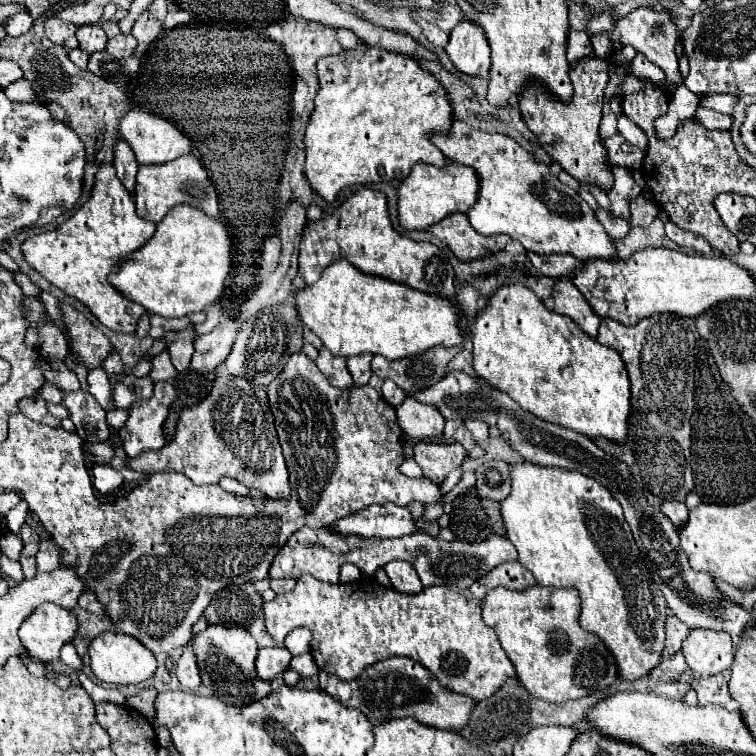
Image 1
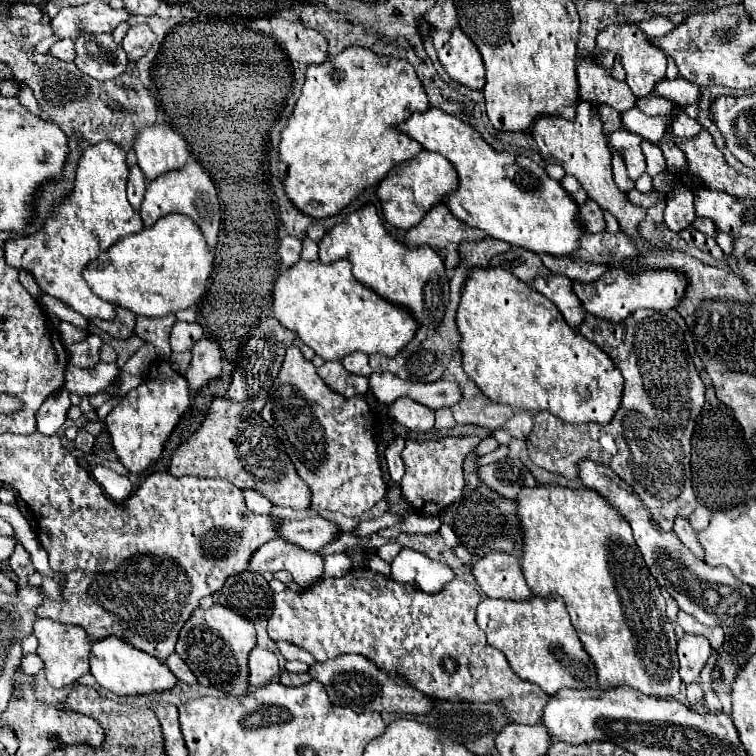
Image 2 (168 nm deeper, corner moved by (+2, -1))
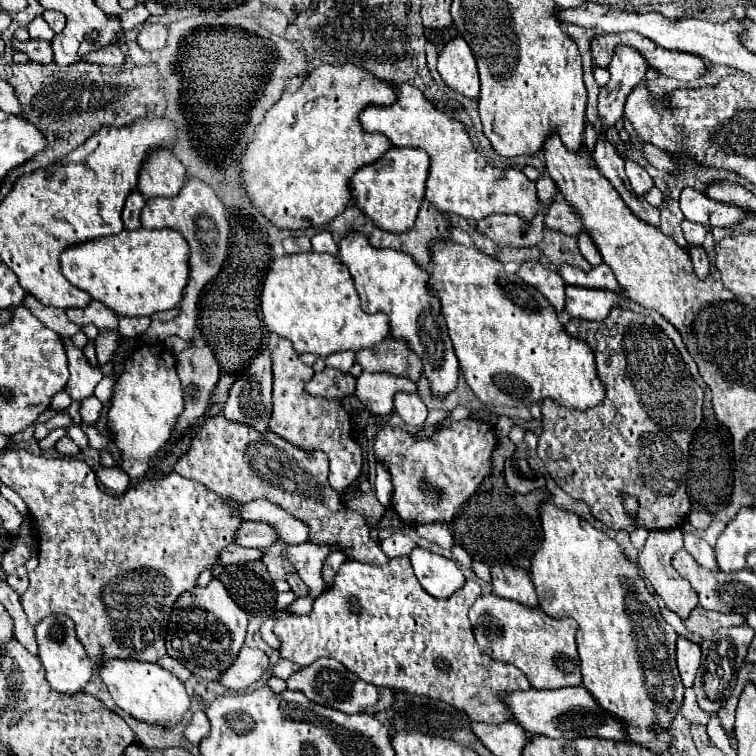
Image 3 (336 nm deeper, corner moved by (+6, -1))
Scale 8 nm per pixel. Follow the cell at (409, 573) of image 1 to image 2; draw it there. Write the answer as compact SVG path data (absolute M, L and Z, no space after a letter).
M404 547L396 559L392 561L392 573L390 577L398 583L410 583L418 587L424 593L438 593L448 581L452 581L456 575L454 571L438 561L432 561L430 557Z

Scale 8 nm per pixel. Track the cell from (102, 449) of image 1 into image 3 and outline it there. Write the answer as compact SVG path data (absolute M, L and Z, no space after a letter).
M222 415L208 417L204 421L204 427L194 435L192 445L186 455L182 455L176 463L176 473L186 475L188 479L200 481L210 491L222 497L232 497L232 499L268 499L270 503L276 503L296 519L304 521L310 527L310 543L316 545L334 545L342 549L342 553L350 559L368 563L368 565L384 565L388 557L380 549L380 541L370 537L370 525L366 523L366 517L358 511L348 511L344 507L344 499L330 487L328 483L328 463L322 451L302 451L300 447L294 447L286 439L274 435L272 431L258 433L250 425L244 423L232 423L226 421Z

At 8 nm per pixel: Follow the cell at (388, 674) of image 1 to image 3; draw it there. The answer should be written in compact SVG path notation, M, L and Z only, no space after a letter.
M328 657L316 659L310 667L304 667L292 677L288 677L286 683L288 683L288 689L302 691L310 701L324 705L324 707L330 705L332 709L338 709L344 713L376 713L376 711L388 709L392 703L390 689L382 689L382 687L362 681L352 671L348 671L342 663L338 663L336 659L328 659Z

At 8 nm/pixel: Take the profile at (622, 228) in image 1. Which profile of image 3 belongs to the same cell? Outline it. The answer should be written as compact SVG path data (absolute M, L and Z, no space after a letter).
M556 201L546 211L546 227L554 231L562 231L566 235L578 235L582 231L580 219L572 213L572 209L566 205L566 201Z

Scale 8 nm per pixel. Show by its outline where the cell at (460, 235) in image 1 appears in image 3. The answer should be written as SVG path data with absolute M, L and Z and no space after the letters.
M424 199L420 205L416 223L408 233L392 235L382 229L374 229L368 235L368 239L374 247L392 247L396 251L408 253L410 257L414 257L418 267L428 269L430 241L444 239L444 215L440 211L436 211L428 199Z

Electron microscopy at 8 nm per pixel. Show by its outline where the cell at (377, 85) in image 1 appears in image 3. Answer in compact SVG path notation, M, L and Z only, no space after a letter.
M346 63L342 67L322 65L314 69L296 93L284 93L282 99L268 109L262 123L254 129L254 137L240 155L242 185L252 205L278 229L306 229L324 227L340 215L350 203L350 177L358 167L374 163L388 151L390 141L384 135L368 135L358 123L358 113L368 105L394 103L394 89L390 83L370 77L362 69Z

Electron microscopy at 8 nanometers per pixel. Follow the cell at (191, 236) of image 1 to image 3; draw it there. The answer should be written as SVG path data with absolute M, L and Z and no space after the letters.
M136 229L70 245L60 255L62 275L118 317L174 309L188 283L188 243L174 229Z

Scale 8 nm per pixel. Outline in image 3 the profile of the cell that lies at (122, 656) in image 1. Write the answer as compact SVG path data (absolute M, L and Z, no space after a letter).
M106 659L100 665L98 673L100 673L102 681L108 685L108 691L112 695L112 699L116 701L116 705L126 715L130 715L142 723L158 725L164 731L172 731L184 719L184 713L190 709L190 697L184 689L184 683L156 663Z

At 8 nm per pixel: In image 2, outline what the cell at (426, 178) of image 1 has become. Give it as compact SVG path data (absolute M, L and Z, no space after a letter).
M422 151L422 155L396 165L382 179L378 187L378 199L386 221L392 227L408 231L422 221L422 215L426 215L430 207L436 207L442 201L442 195L446 195L446 191L454 191L454 187L458 187L458 173L454 171L454 167L450 167L450 161L438 153Z

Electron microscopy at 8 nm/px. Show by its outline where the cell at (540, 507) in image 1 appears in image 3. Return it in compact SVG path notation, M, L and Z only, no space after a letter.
M552 503L540 507L544 541L532 559L532 583L536 585L540 609L550 617L572 617L580 629L576 633L582 685L598 701L598 705L620 719L630 743L646 747L656 755L666 753L674 745L672 721L682 707L684 685L676 669L676 631L662 619L654 595L644 585L644 579L630 563L618 543L596 531L582 517L562 511Z

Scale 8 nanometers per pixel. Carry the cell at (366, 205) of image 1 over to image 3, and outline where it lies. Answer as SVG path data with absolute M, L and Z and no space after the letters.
M350 233L340 243L338 259L348 265L354 277L356 291L366 313L386 313L390 323L390 337L404 339L408 347L422 359L424 375L430 381L432 395L442 399L458 387L460 365L448 337L448 327L444 323L440 301L426 291L428 273L422 271L414 259L402 251L376 249L360 233Z

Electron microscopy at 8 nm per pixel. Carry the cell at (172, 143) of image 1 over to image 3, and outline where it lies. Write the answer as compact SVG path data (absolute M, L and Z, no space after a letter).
M156 149L144 163L138 179L142 197L174 197L186 183L184 165L168 149Z

